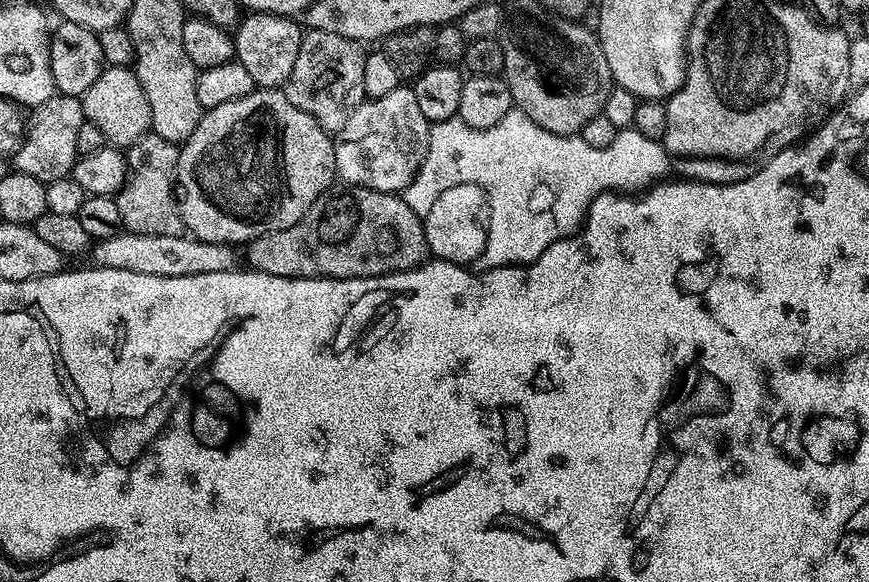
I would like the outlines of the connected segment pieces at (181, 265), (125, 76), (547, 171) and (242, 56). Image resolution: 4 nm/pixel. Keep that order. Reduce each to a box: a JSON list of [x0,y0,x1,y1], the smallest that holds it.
[[91,231,232,278],[80,67,152,150],[402,110,670,273],[234,11,303,89]]

